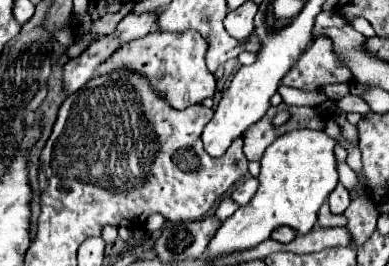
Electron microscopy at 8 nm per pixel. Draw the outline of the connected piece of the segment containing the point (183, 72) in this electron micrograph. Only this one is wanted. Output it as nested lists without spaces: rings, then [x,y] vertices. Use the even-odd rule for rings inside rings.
[[[155,29],[143,39],[121,45],[117,53],[99,67],[97,73],[109,73],[111,69],[131,67],[147,75],[155,85],[155,89],[159,89],[159,93],[167,97],[171,107],[185,109],[215,95],[217,81],[205,65],[205,53],[207,53],[207,41],[203,41],[203,37],[193,29],[189,29],[187,33],[161,33]]]

